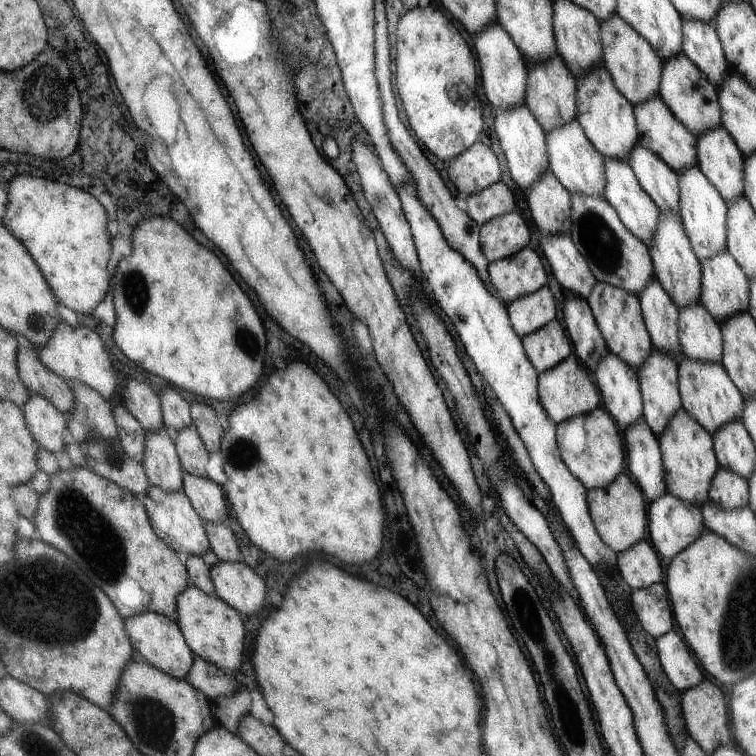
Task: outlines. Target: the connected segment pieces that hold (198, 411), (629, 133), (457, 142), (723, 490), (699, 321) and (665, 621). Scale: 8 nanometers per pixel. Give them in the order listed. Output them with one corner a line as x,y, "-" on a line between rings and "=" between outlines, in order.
191,402
193,406
193,426
197,428
209,453
219,450
223,435
222,422
218,412
210,405
201,402
=
606,66
577,79
577,102
576,119
583,126
590,142
593,142
605,158
618,159
629,164
630,153
640,143
640,129
633,110
634,104
618,90
=
433,5
405,11
397,26
397,89
410,128
429,152
449,161
468,150
482,132
484,114
476,96
476,58
462,34
=
720,467
709,490
709,501
726,511
749,506
749,483
742,475
=
702,302
680,307
681,352
688,359
721,363
724,332
=
664,583
631,591
631,606
641,627
655,640
674,630
674,617

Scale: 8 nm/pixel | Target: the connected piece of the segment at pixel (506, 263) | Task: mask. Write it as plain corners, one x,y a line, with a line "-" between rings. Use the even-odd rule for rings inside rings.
525,246
512,257
492,261
488,269
490,283
506,304
536,293
548,280
540,256
532,252
530,246

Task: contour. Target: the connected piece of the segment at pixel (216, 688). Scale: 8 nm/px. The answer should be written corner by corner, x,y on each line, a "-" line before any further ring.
194,655
193,666
186,679
213,702
218,697
234,695
234,691
240,686
233,674
226,673
220,667
197,655

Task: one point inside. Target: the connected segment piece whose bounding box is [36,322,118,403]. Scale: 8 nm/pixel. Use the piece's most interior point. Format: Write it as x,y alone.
77,354

